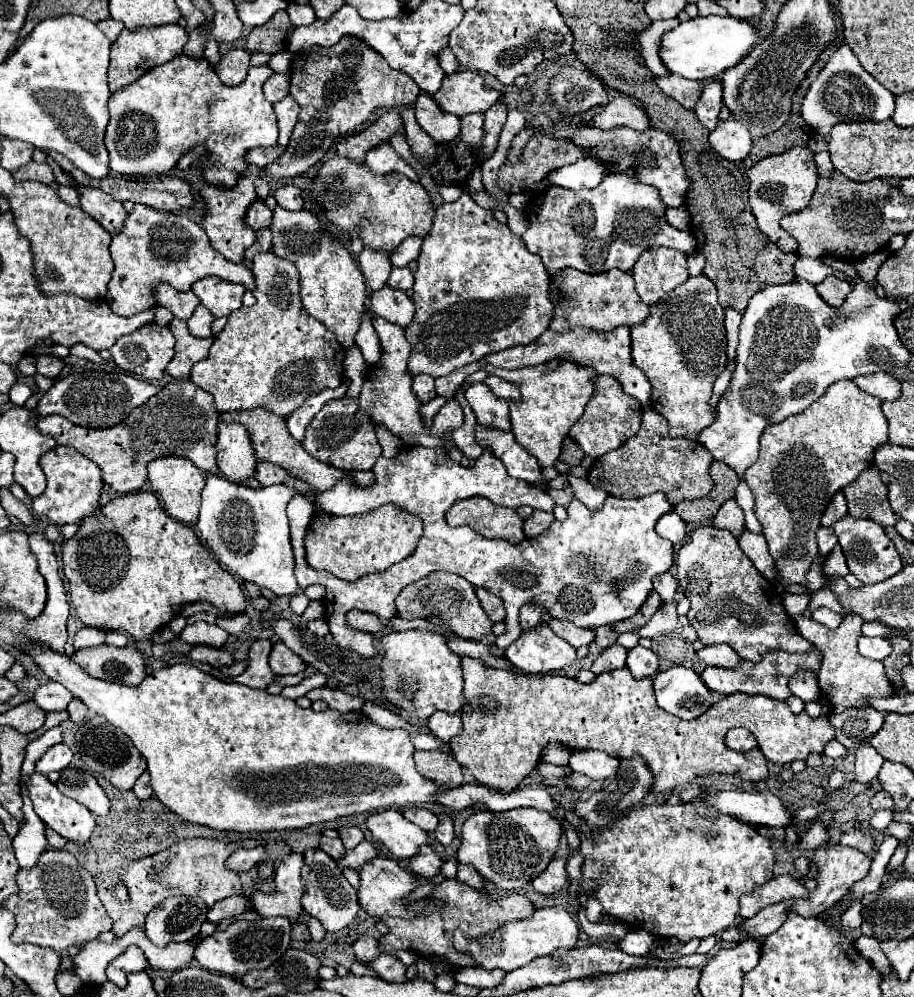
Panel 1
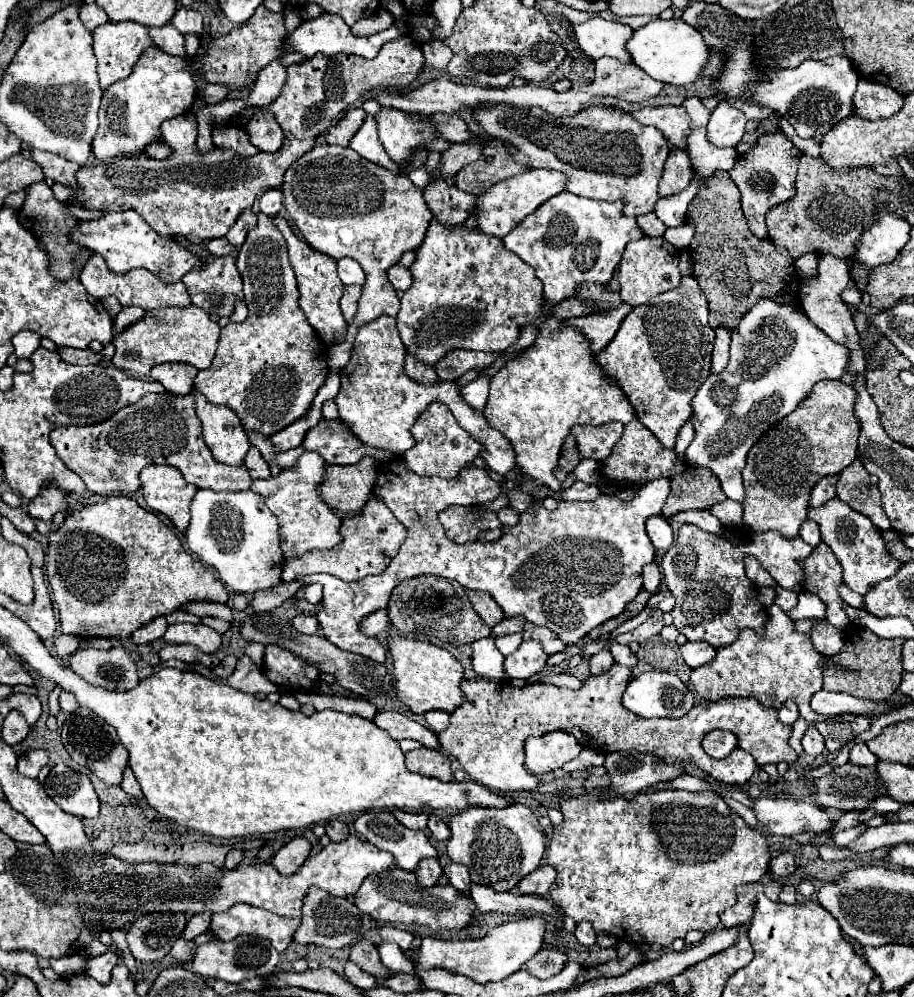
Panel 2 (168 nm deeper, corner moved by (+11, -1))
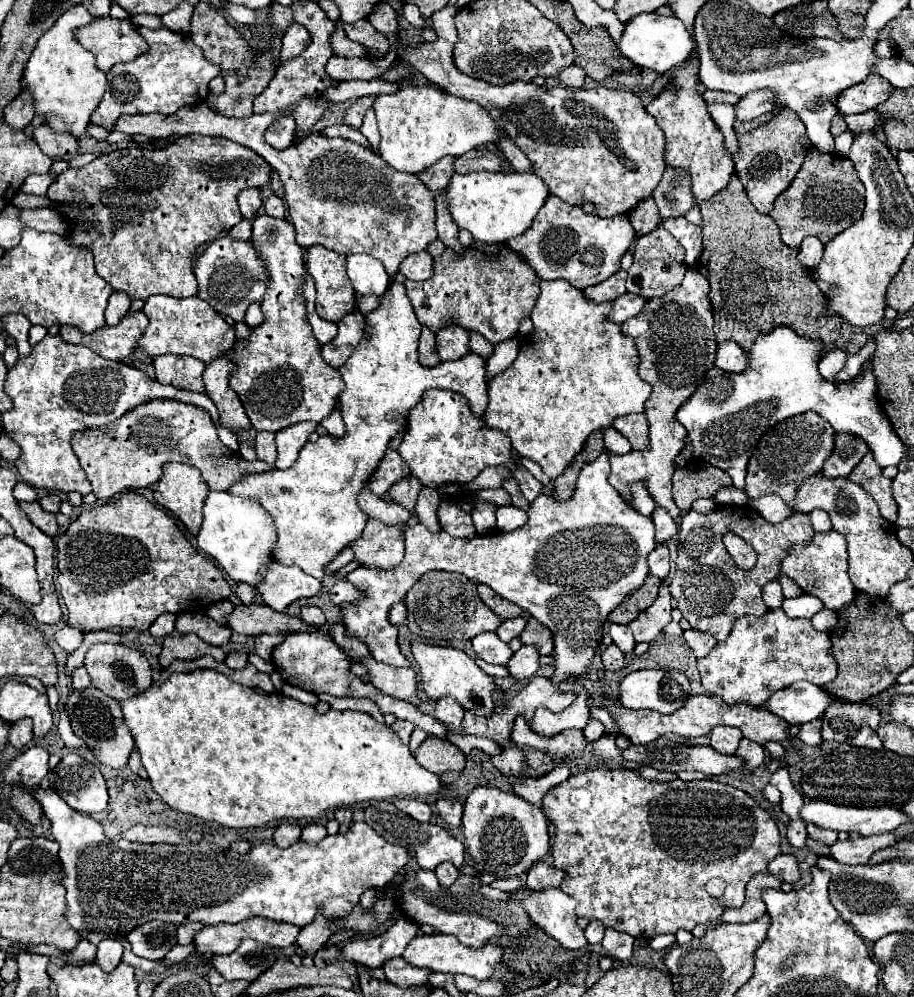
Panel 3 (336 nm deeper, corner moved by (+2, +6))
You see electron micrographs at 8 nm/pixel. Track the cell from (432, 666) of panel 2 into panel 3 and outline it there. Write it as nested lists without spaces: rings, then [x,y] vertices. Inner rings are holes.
[[[413,642],[413,656],[415,656],[415,662],[419,664],[421,686],[429,698],[439,700],[441,696],[453,696],[465,710],[471,710],[477,716],[491,716],[495,712],[497,700],[493,698],[493,692],[501,688],[465,652],[447,648],[447,646]]]

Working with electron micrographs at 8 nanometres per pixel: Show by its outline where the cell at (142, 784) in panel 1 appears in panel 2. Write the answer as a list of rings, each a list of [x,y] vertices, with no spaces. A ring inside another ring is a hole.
[[[126,767],[126,771],[124,771],[124,779],[122,779],[120,787],[122,787],[130,797],[134,797],[134,799],[140,799],[140,797],[142,797],[140,785],[138,785],[138,781],[136,781],[136,777],[134,777],[134,771],[132,771],[130,767]]]

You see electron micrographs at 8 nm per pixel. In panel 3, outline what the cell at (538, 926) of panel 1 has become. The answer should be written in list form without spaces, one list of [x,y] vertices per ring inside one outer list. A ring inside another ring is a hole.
[[[423,934],[423,936],[415,936],[409,946],[403,952],[403,960],[419,966],[419,968],[433,968],[433,972],[451,972],[451,974],[465,974],[465,976],[473,976],[477,980],[487,980],[491,978],[491,974],[495,972],[495,968],[501,964],[503,958],[503,950],[499,944],[495,942],[487,942],[483,948],[469,948],[465,944],[461,944],[455,936],[447,936],[447,934]]]

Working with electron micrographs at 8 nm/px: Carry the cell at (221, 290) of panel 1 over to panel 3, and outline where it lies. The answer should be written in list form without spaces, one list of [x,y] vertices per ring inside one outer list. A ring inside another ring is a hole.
[[[231,236],[217,238],[213,244],[209,244],[207,250],[199,256],[193,274],[199,282],[199,298],[209,302],[217,314],[229,316],[235,322],[245,320],[249,304],[263,300],[269,284],[267,264],[253,248],[253,244],[245,240],[233,240]]]

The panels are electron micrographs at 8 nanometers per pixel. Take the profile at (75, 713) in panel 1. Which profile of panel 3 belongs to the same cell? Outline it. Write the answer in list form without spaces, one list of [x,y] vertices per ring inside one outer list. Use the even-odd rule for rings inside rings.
[[[81,666],[81,668],[77,668],[77,670],[73,670],[71,680],[73,680],[73,688],[75,688],[75,690],[83,690],[83,688],[91,686],[89,674],[85,672],[85,668],[83,668],[83,666]]]

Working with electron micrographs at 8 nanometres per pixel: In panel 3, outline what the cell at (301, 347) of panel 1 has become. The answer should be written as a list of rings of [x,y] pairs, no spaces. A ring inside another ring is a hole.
[[[261,214],[253,220],[253,246],[261,252],[269,270],[269,288],[261,302],[265,322],[251,332],[247,342],[237,342],[227,356],[237,364],[231,388],[241,398],[255,430],[279,432],[297,422],[321,422],[327,418],[345,390],[339,370],[321,358],[321,344],[315,340],[305,318],[301,280],[305,272],[303,248],[295,242],[293,224],[285,218]]]

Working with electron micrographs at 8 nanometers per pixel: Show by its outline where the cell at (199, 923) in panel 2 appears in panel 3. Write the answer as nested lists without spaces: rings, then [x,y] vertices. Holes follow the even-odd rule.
[[[199,922],[193,924],[183,924],[177,928],[177,944],[191,944],[191,938],[201,930],[203,926]]]

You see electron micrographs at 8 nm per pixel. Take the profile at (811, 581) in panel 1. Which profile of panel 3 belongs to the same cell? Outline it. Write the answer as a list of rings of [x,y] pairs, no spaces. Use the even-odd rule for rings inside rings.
[[[725,506],[715,508],[707,514],[689,510],[679,528],[679,550],[677,550],[677,568],[669,582],[669,592],[677,600],[677,608],[683,612],[683,618],[691,624],[693,630],[713,634],[717,642],[723,642],[733,622],[741,616],[753,614],[763,616],[767,612],[761,598],[761,590],[769,580],[779,576],[779,564],[787,555],[787,548],[793,544],[805,544],[813,538],[813,528],[807,514],[793,514],[779,524],[771,524],[757,516],[751,506]],[[733,532],[751,544],[757,552],[757,566],[753,570],[739,570],[729,556],[723,536]]]

